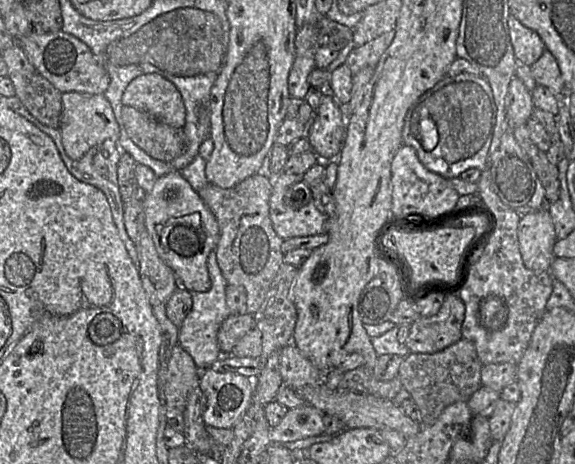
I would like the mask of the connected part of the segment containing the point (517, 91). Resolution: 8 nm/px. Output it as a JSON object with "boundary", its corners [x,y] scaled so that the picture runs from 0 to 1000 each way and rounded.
{"boundary":[[[894,164],[885,179],[880,207],[882,263],[890,280],[904,269],[913,269],[925,252],[930,228],[923,198],[906,172]]]}

